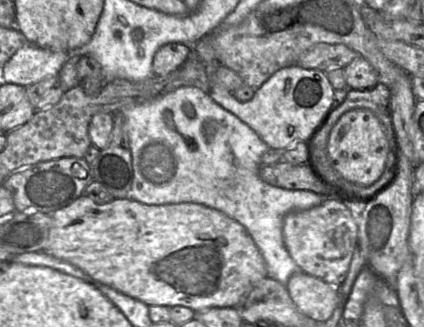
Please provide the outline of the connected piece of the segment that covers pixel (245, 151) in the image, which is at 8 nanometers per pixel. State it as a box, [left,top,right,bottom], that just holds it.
[121,86,329,286]

